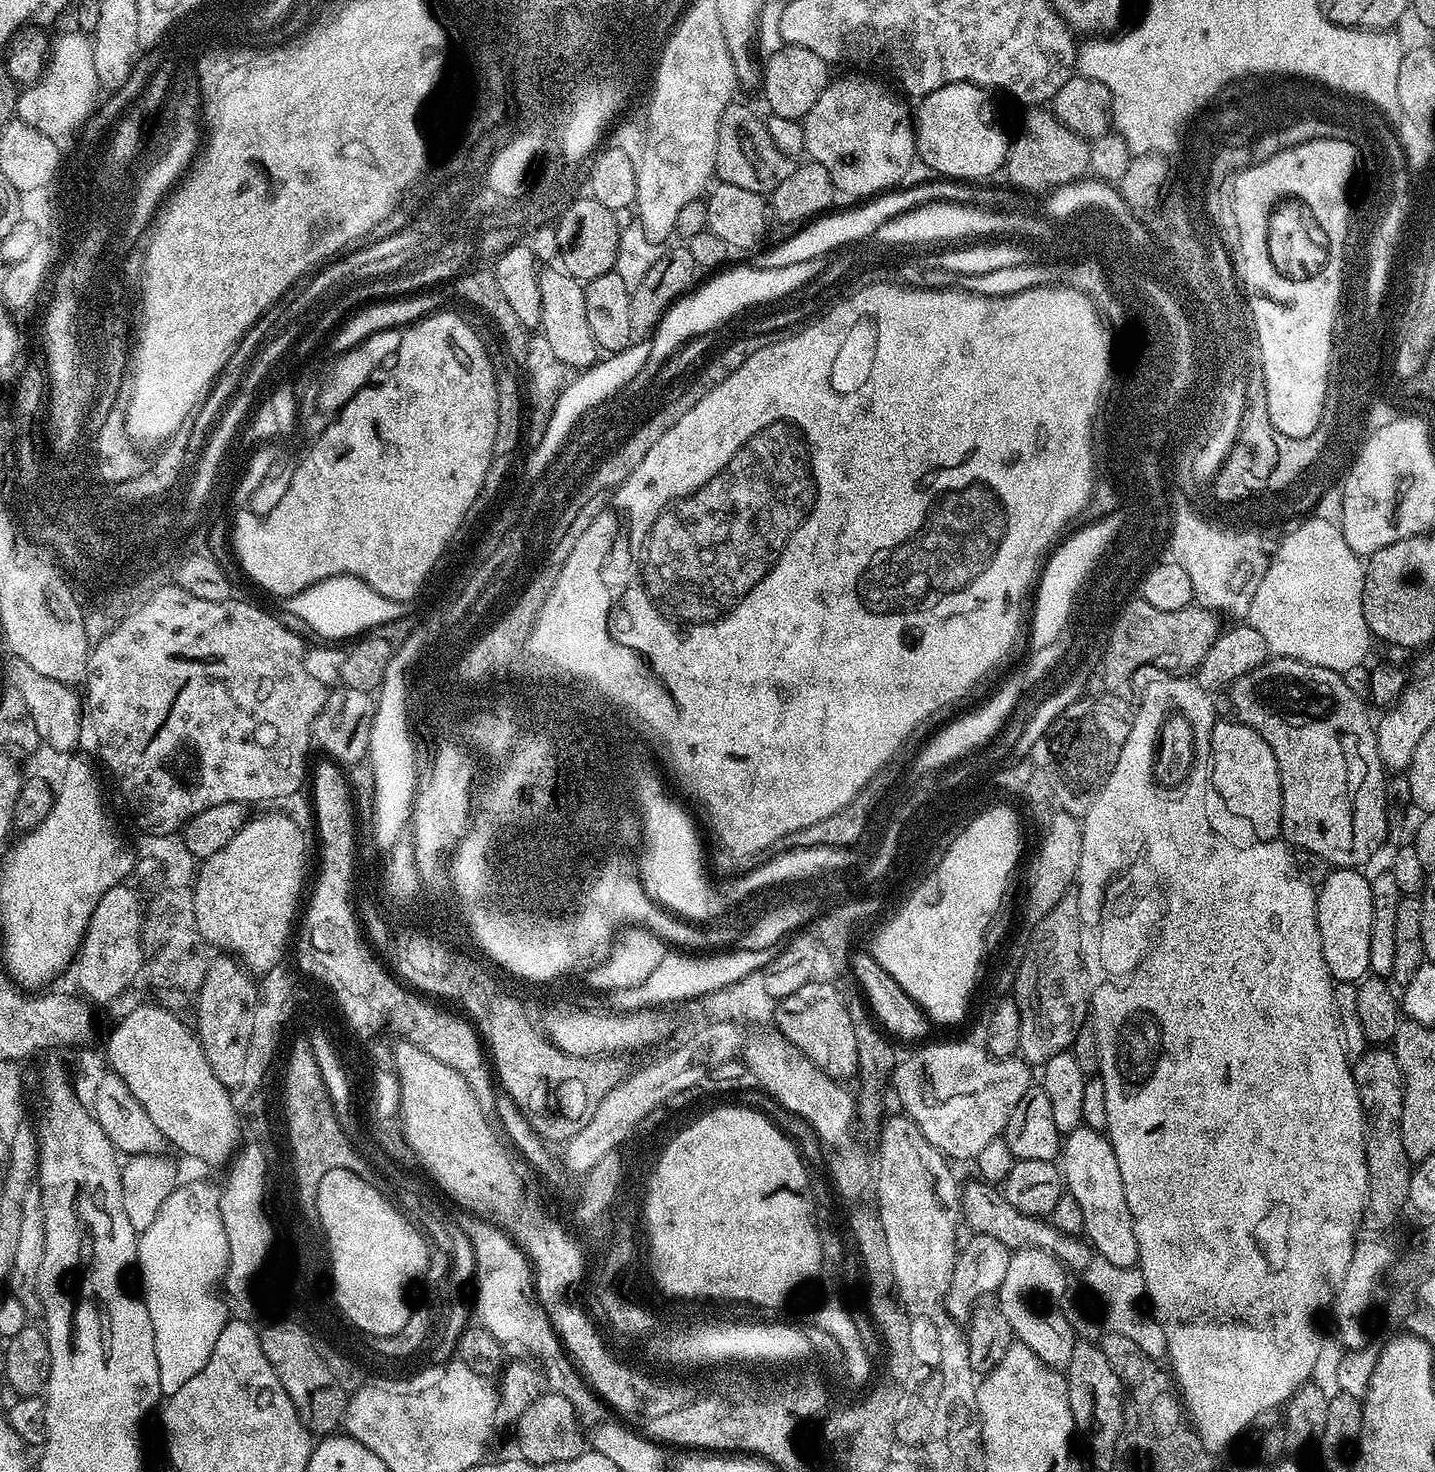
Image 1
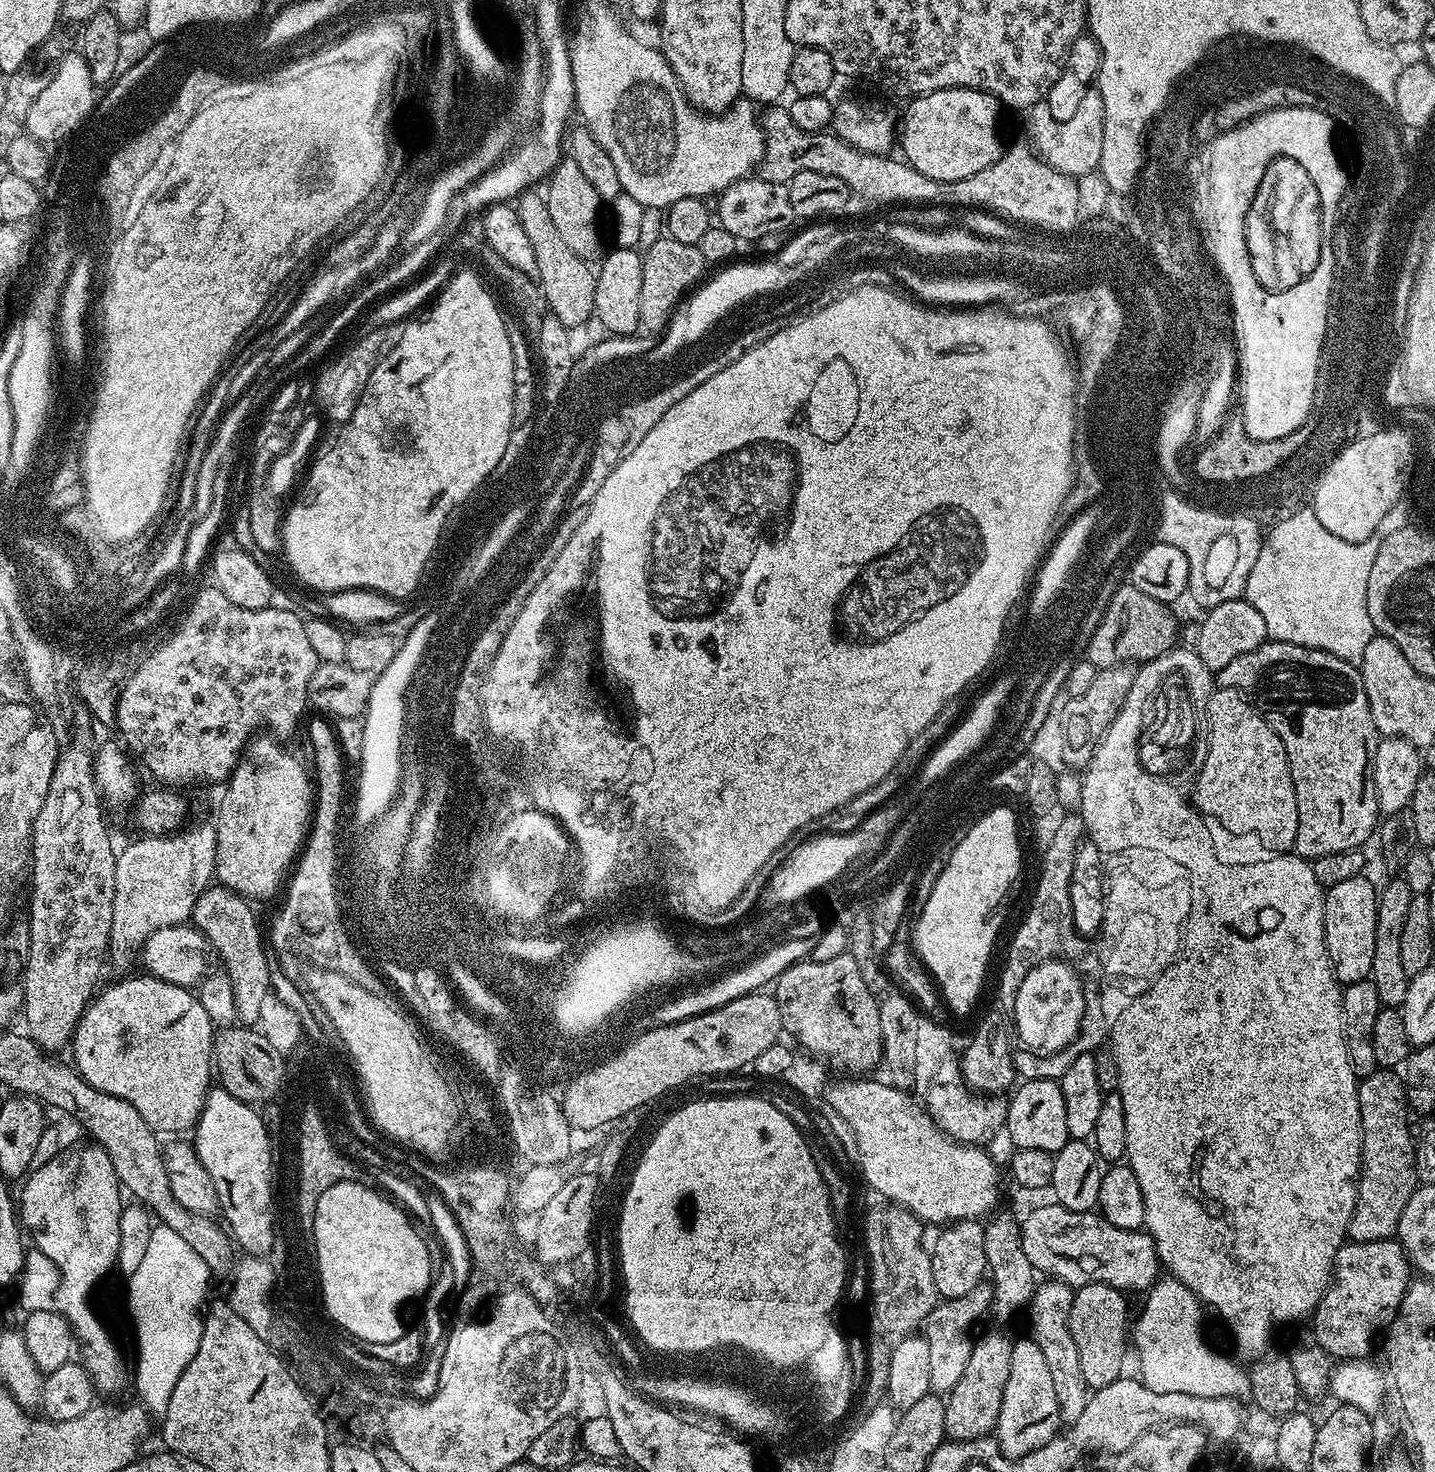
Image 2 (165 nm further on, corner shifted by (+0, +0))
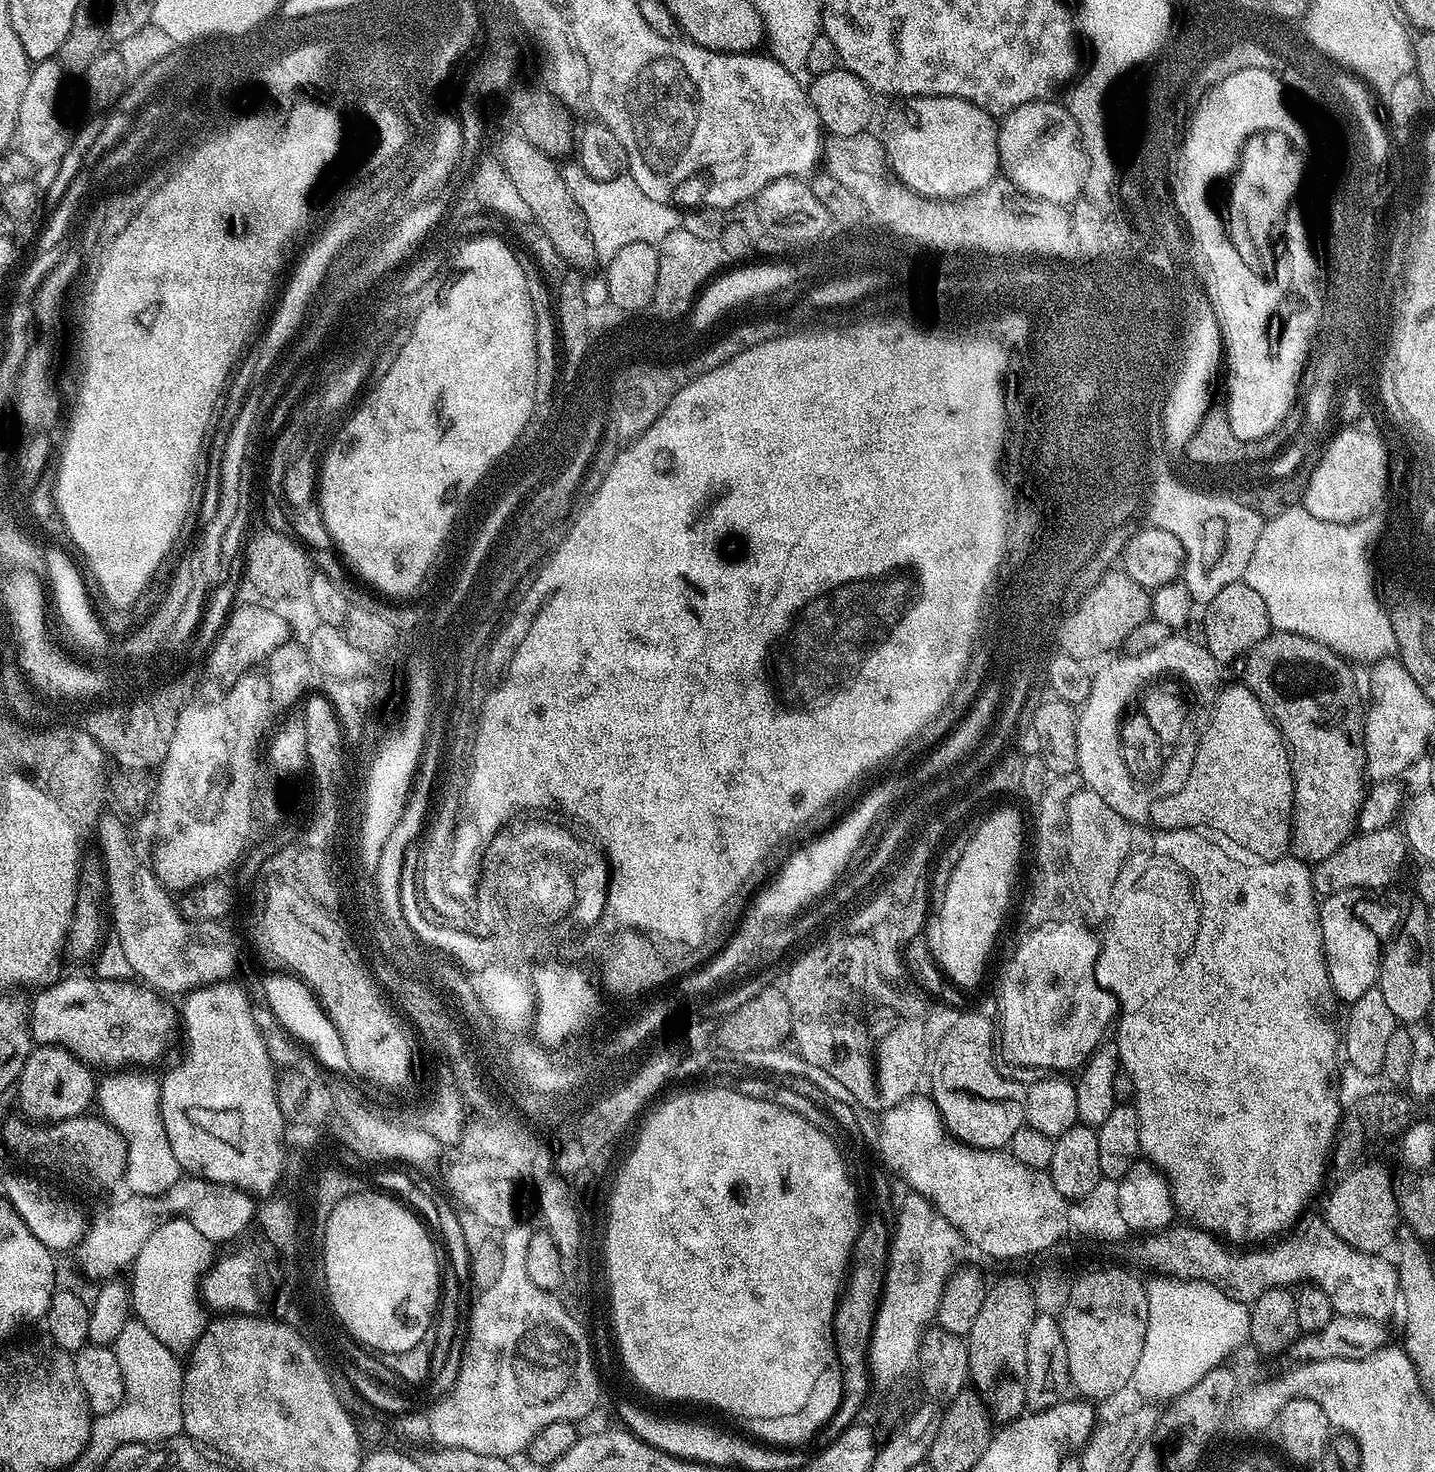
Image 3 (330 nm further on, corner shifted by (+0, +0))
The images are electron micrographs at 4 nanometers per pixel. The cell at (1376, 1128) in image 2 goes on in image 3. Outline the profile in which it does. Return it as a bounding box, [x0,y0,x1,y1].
[1322,1163,1401,1253]

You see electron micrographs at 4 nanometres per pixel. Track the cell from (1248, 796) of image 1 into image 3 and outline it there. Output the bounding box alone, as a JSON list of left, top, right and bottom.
[1147,682,1293,860]

